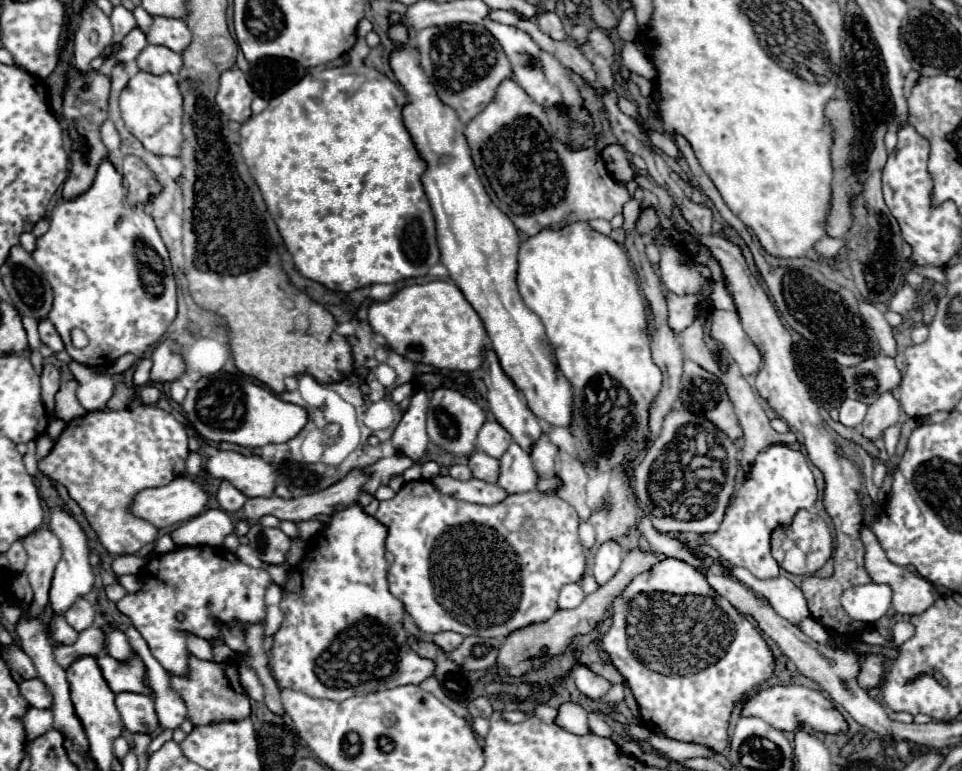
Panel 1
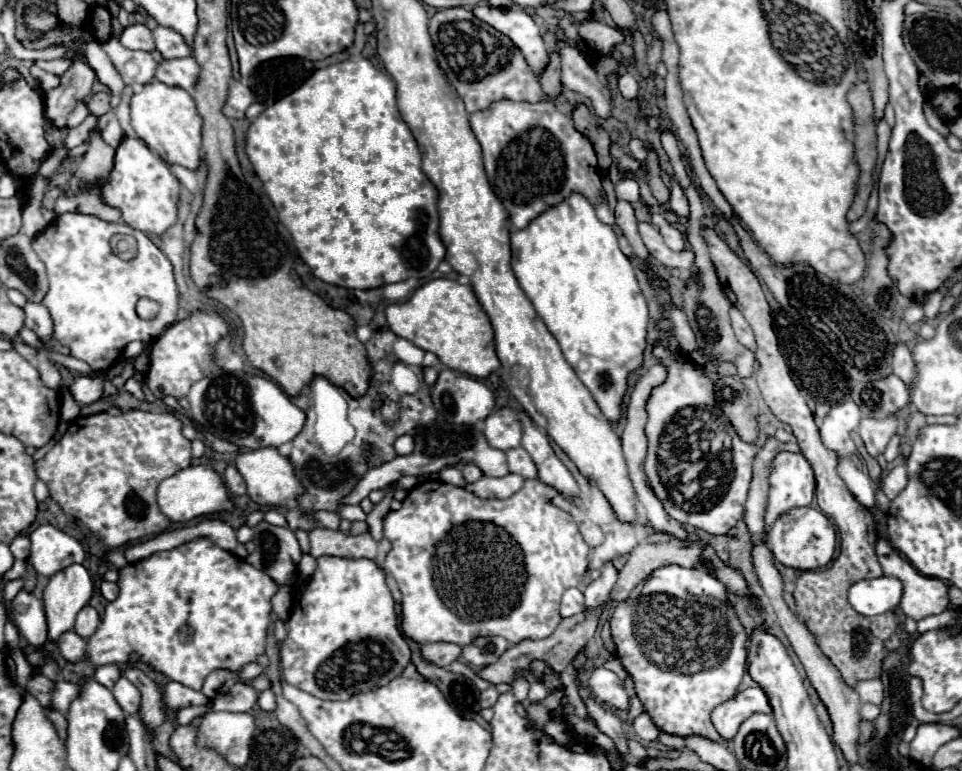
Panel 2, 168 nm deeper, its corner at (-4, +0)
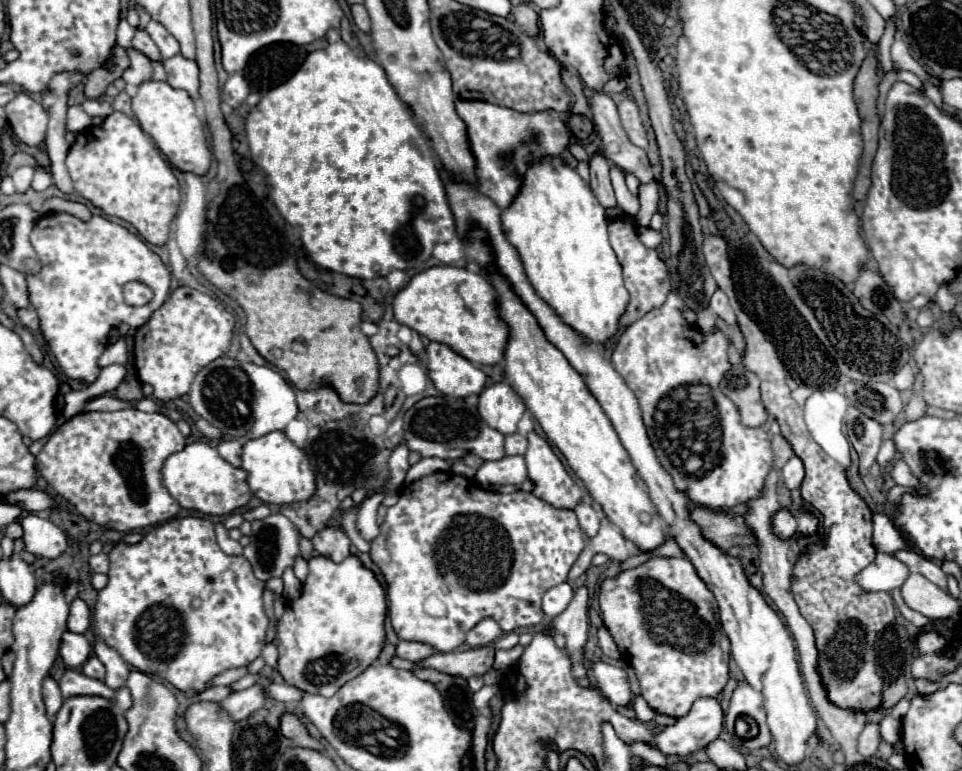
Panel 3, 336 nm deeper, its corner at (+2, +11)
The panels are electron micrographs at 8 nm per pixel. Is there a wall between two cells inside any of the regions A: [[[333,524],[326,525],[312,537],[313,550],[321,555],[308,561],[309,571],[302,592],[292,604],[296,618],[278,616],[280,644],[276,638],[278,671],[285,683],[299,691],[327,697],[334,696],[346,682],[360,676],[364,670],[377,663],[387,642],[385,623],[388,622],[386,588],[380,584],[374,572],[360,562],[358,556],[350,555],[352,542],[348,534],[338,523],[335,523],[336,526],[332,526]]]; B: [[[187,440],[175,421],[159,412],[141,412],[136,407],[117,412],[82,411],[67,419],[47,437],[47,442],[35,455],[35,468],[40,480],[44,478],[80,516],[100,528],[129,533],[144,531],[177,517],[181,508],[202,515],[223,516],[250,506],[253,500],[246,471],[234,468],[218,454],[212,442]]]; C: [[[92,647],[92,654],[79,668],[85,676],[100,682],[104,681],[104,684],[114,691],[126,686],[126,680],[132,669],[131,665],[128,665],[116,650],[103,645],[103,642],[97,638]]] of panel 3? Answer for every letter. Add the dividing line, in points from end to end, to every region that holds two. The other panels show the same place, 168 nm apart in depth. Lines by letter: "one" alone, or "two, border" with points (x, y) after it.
A: two, border (321, 555), (329, 557), (336, 562), (349, 555)
B: two, border (189, 441), (182, 449), (172, 453), (160, 468), (161, 483), (169, 495), (181, 507)
C: two, border (92, 654), (97, 657), (105, 668), (103, 680)

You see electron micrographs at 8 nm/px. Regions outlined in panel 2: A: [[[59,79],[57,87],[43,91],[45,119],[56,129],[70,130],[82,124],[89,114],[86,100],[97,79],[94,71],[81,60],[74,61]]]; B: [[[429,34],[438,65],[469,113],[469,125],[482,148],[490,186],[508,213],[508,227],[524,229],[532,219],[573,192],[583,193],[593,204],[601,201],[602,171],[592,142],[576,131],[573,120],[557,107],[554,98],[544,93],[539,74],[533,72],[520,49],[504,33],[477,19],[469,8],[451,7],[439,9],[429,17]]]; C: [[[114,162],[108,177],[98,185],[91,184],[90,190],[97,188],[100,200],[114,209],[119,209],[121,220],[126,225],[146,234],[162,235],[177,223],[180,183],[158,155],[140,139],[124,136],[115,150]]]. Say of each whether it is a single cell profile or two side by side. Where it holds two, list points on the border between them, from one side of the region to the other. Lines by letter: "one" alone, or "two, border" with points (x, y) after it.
A: two, border (85, 102), (82, 101), (67, 116), (67, 127)
B: two, border (554, 101), (540, 100), (527, 102), (503, 99), (492, 102), (485, 108), (469, 114)
C: one

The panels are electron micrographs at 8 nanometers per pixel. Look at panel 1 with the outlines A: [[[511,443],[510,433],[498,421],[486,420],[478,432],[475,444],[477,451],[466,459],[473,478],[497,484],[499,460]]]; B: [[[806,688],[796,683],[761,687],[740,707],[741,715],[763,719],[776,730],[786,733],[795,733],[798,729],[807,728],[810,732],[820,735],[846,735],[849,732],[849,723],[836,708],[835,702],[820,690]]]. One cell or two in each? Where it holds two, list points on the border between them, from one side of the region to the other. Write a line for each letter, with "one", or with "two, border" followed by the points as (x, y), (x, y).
A: two, border (477, 450), (485, 452), (498, 460)
B: one

